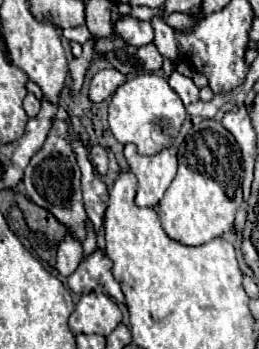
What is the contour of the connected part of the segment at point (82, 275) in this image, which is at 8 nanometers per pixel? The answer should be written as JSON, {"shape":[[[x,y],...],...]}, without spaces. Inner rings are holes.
{"shape":[[[96,250],[92,256],[88,256],[84,262],[80,262],[76,272],[72,276],[68,276],[68,286],[76,294],[88,294],[88,292],[92,292],[92,288],[96,284],[104,284],[106,292],[110,294],[110,298],[114,298],[114,302],[126,304],[120,284],[112,278],[110,260],[100,250]]]}

